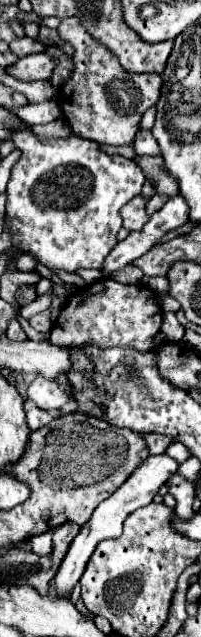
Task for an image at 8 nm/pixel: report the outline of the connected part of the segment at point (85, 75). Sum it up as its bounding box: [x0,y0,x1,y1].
[55,17,161,145]

